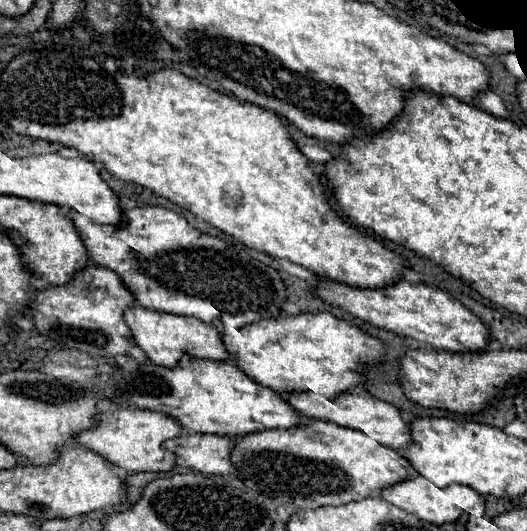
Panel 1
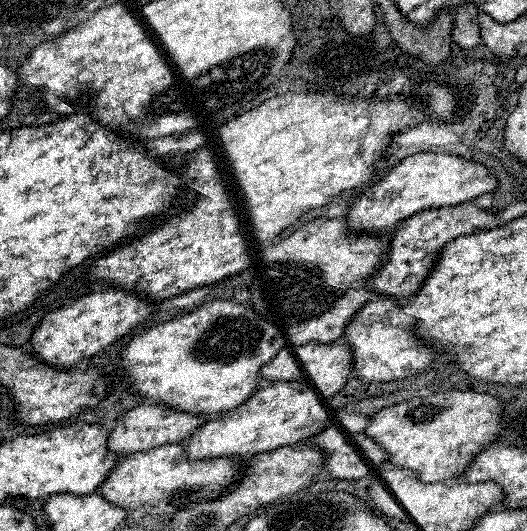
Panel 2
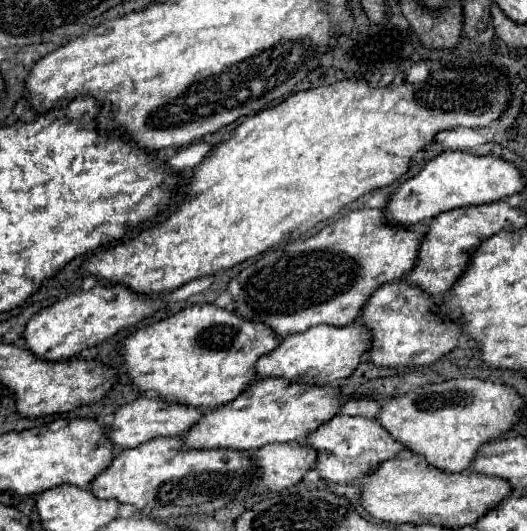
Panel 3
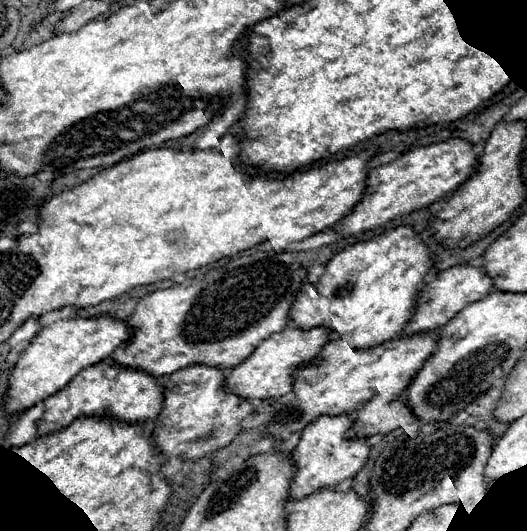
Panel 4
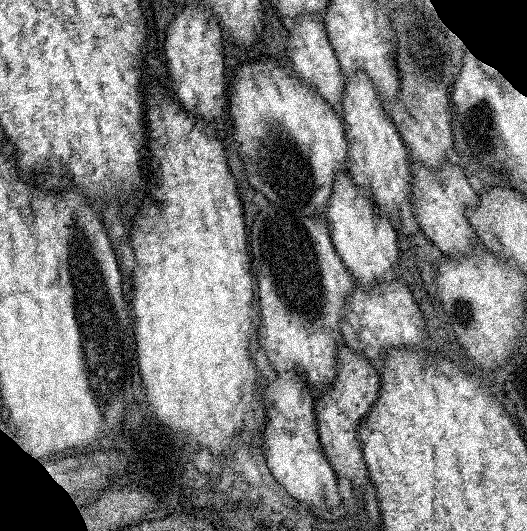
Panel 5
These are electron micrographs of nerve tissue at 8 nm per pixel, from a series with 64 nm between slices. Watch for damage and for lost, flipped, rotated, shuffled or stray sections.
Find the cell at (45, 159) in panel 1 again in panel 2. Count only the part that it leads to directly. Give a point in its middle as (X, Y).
(423, 182)

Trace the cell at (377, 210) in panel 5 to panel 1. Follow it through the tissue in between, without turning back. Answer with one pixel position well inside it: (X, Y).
(164, 337)

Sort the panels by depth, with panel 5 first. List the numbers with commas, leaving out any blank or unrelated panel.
5, 2, 3, 4, 1

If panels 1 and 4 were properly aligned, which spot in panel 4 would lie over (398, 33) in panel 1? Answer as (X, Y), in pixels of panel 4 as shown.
(171, 20)

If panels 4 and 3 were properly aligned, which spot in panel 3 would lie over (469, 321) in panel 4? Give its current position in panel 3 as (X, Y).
(166, 449)

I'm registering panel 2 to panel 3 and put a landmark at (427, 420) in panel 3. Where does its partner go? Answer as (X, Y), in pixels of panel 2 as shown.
(428, 431)

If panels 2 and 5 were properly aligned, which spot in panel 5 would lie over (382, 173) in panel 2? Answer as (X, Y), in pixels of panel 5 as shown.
(268, 436)

